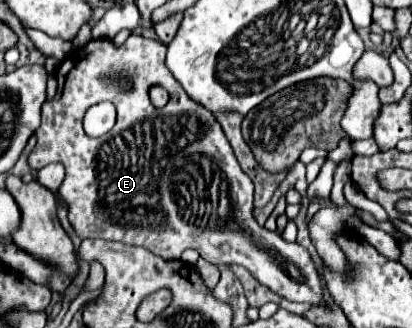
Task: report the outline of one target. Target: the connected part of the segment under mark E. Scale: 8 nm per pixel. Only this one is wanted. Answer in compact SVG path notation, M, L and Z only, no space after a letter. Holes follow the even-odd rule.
M129 35L119 49L107 43L107 39L97 39L73 51L55 71L55 97L47 99L41 107L41 125L35 131L37 145L27 157L29 167L33 171L49 163L61 163L65 167L59 193L69 203L69 223L81 239L101 237L139 245L163 259L179 259L185 249L193 247L209 263L245 267L259 283L289 301L317 303L321 299L321 285L309 251L299 243L283 241L281 235L257 223L253 215L253 181L237 163L215 115L201 103L189 99L187 91L165 67L165 53L165 43L141 35ZM119 75L129 77L133 89L123 91L115 85L115 77ZM151 85L161 85L169 91L169 103L163 109L151 105ZM101 101L113 101L117 123L103 137L89 137L83 131L83 115L87 107Z

